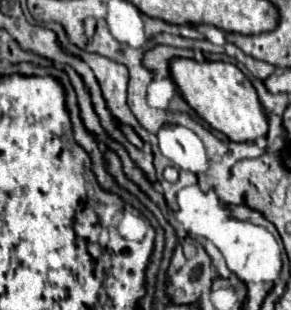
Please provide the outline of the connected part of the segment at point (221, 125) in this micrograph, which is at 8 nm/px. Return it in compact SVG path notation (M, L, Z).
M174 60L172 80L180 88L184 100L218 132L226 134L232 142L254 142L268 136L268 112L264 110L252 82L234 66L226 62L196 62Z

